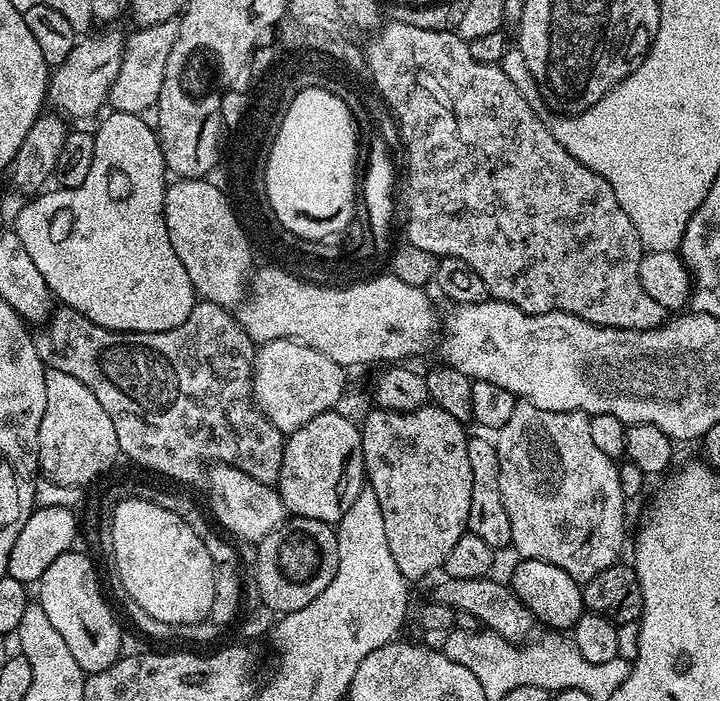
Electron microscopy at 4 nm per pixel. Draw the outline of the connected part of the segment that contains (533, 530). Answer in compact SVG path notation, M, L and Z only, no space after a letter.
M518 402L514 406L514 414L510 414L510 418L506 421L506 426L502 426L495 433L494 443L498 450L498 482L502 490L502 502L506 506L506 514L510 514L511 547L516 548L517 557L525 560L550 562L550 566L558 566L562 570L566 570L566 574L570 574L570 578L581 582L602 574L602 570L606 570L611 564L617 563L621 559L620 551L624 548L626 501L622 494L622 486L618 486L618 464L606 454L602 454L602 450L598 450L598 445L594 443L590 435L590 419L585 413L538 410L538 406L527 402Z

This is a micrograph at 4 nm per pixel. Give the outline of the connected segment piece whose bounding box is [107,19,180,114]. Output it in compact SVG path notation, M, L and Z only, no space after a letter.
M173 19L158 26L137 27L136 33L127 37L118 78L114 78L114 86L110 86L108 91L107 103L111 111L144 114L147 108L148 111L155 109L166 74L166 58L170 58L170 50L178 38L179 29L179 23Z

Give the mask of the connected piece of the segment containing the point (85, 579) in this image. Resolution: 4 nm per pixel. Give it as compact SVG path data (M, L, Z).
M73 550L54 558L46 574L42 574L38 581L39 588L38 603L42 610L46 610L46 618L50 618L54 630L62 634L70 654L74 654L74 662L78 662L85 674L106 670L115 660L120 659L120 624L100 593L96 568L90 557Z

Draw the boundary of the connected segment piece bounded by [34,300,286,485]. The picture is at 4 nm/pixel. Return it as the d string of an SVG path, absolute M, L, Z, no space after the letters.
M200 300L193 304L186 322L182 322L182 326L178 326L174 330L166 330L165 332L115 332L106 326L98 326L98 322L90 322L90 318L78 314L78 310L60 306L48 317L46 327L40 330L45 330L45 332L37 331L34 339L45 369L62 370L62 374L70 374L70 378L78 378L78 382L86 385L90 394L94 394L94 398L98 398L98 402L102 402L102 410L106 410L106 414L110 414L110 418L114 422L117 449L123 455L125 452L134 463L141 464L142 467L149 468L152 472L161 472L162 475L169 476L172 480L196 480L199 476L201 479L206 468L204 460L208 460L207 462L229 464L238 470L242 470L258 482L275 485L280 479L280 467L282 466L286 436L285 433L278 430L278 426L274 426L274 422L267 420L263 412L254 406L252 374L256 370L258 345L256 341L250 338L250 334L246 334L246 330L240 325L239 319L233 313L231 316L228 312L231 311L223 304Z

